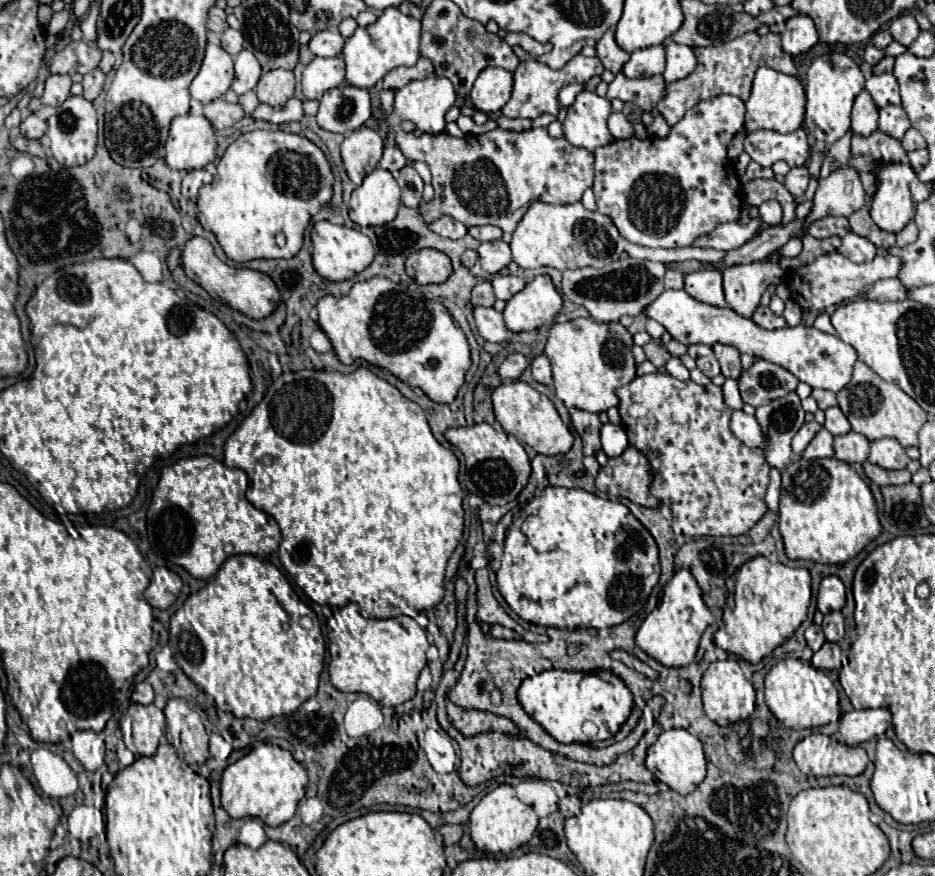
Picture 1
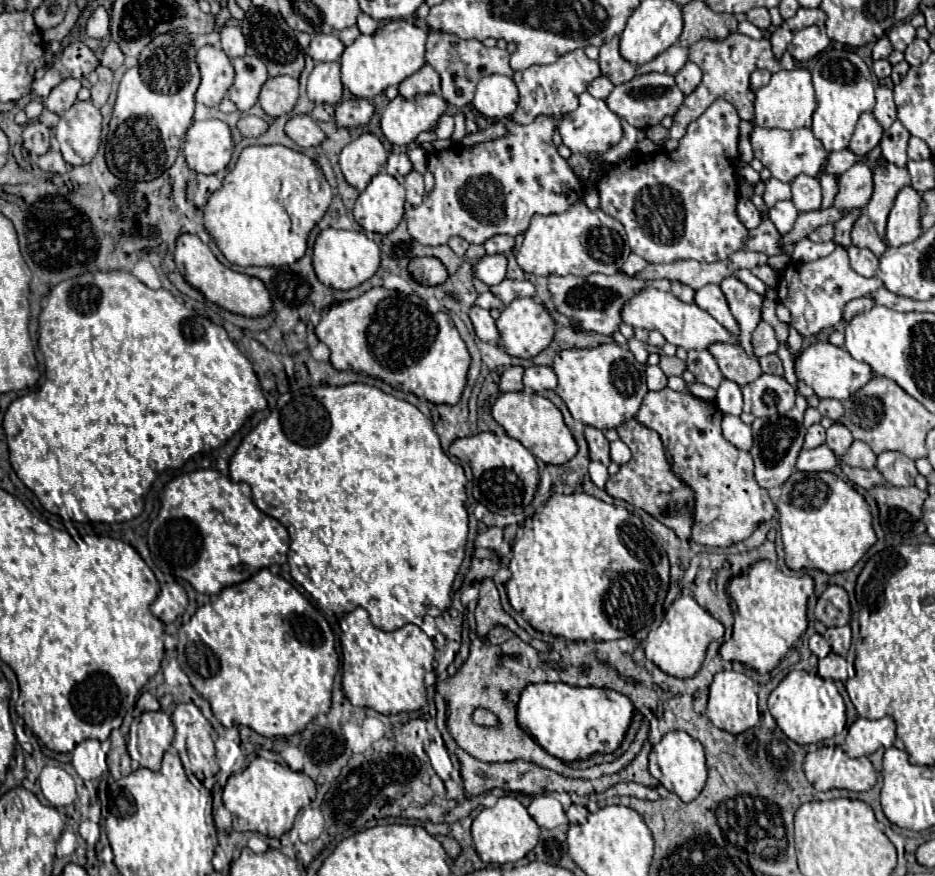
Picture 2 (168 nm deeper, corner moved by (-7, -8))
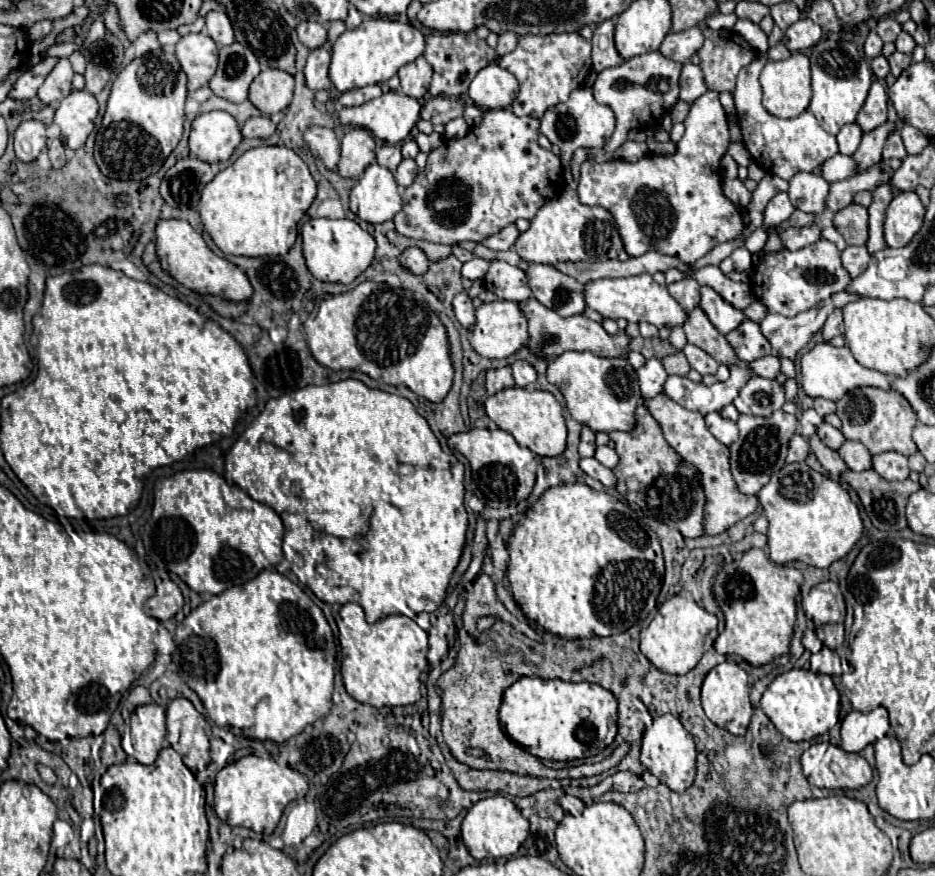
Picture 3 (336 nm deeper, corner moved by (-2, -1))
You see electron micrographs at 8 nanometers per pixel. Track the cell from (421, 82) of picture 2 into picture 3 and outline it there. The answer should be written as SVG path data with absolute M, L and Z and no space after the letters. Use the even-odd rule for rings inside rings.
M418 57L416 61L404 65L400 71L400 81L402 81L402 93L414 99L422 99L428 93L432 69L426 63L424 57Z

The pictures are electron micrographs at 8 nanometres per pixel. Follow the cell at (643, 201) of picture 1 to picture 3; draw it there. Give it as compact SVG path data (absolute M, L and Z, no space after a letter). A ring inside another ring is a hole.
M708 91L700 99L696 99L690 107L690 113L684 121L684 137L678 141L678 149L674 155L646 155L636 163L608 159L604 163L598 161L584 161L580 167L580 181L576 187L578 199L584 205L600 205L616 219L620 229L620 237L624 249L630 257L638 257L646 251L658 251L662 255L672 255L686 265L692 265L696 259L704 257L716 245L732 241L742 235L744 221L742 209L734 205L724 193L720 185L720 159L728 151L730 135L728 135L728 121L726 113L720 105L718 93Z

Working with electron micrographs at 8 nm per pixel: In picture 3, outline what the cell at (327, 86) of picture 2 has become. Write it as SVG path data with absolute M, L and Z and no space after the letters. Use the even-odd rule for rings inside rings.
M322 45L318 49L312 49L304 67L306 75L306 85L312 91L318 89L330 89L330 77L328 77L328 67L330 67L330 45Z

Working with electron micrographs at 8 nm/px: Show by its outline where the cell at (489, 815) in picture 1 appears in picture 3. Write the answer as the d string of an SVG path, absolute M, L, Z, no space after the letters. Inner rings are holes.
M502 795L480 799L462 821L462 841L470 855L476 859L484 859L486 853L492 857L510 857L520 849L526 837L528 837L528 819L524 819L518 807Z

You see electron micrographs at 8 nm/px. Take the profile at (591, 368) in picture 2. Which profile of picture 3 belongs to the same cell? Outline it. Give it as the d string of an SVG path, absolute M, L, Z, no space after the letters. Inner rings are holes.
M566 351L560 357L548 361L546 377L552 385L560 389L566 399L570 415L590 427L594 433L612 433L612 431L632 431L636 425L634 411L638 407L640 387L638 375L626 359L604 359L592 353Z

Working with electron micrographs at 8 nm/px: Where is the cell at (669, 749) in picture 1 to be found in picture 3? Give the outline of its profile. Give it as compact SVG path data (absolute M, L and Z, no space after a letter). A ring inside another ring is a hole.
M670 713L660 715L646 727L642 737L642 765L660 779L660 783L668 785L672 791L686 791L696 775L696 747L692 735L684 729L684 725Z

